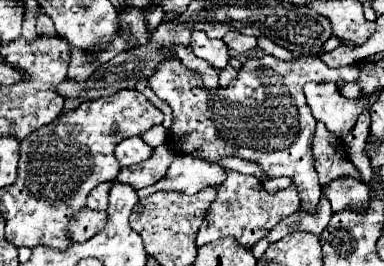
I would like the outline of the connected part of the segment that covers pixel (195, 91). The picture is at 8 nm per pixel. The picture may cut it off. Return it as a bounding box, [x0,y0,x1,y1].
[148,55,360,213]

